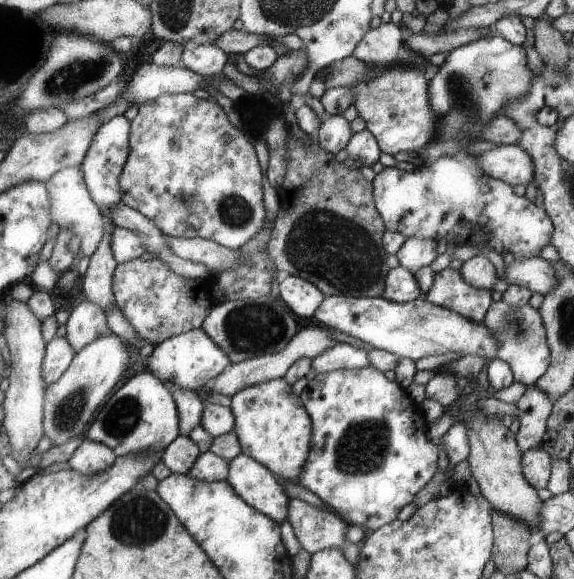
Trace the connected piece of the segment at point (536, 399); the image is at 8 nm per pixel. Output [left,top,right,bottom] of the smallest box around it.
[516,384,553,454]

